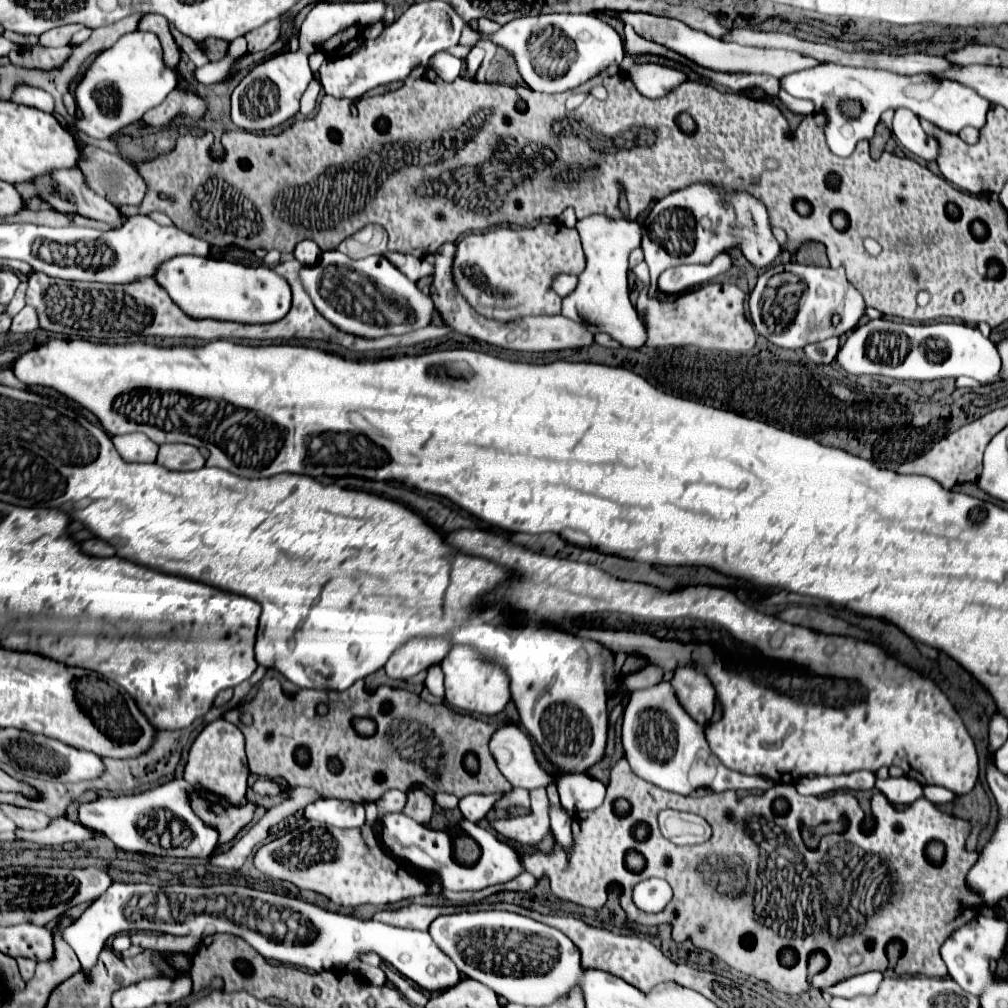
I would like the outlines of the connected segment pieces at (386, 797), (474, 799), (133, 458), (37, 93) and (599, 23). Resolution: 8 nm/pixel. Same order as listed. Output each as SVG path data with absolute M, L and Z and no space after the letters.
M391 789L391 791L383 793L383 797L381 797L381 799L377 799L379 819L383 817L383 813L397 813L397 811L401 811L401 809L403 809L403 805L405 805L405 801L407 801L407 795L405 795L405 793L401 793L401 791Z
M499 792L493 795L467 795L459 801L459 809L463 813L465 819L479 823L481 819L487 817L487 813L491 811L493 803L500 800L505 792Z
M127 433L127 435L113 435L111 437L117 453L127 463L151 463L157 457L157 443L149 441L145 435Z
M23 83L15 87L13 101L48 113L52 113L54 110L54 100L49 93L41 91L41 89L35 89L35 87L29 87L29 85L23 85Z
M535 15L513 19L489 37L495 45L513 53L523 81L543 93L563 93L579 87L599 75L609 65L619 65L623 59L623 41L619 33L595 15Z

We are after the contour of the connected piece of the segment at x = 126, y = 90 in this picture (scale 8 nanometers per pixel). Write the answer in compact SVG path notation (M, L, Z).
M127 33L113 47L97 55L79 81L75 99L83 115L75 121L75 125L79 131L95 139L111 137L119 129L139 121L149 109L157 107L175 89L175 79L175 71L163 65L163 51L155 33Z

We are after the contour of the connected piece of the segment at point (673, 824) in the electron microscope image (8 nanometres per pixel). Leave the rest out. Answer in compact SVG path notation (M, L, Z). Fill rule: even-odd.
M661 811L659 828L662 835L675 845L699 845L709 841L712 835L711 825L691 811Z

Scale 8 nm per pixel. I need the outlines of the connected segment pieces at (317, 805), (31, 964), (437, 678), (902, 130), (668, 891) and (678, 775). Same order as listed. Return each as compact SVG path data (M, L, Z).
M317 799L305 807L305 817L323 821L333 827L353 829L365 823L365 809L363 805L339 799Z
M17 959L17 963L19 963L19 973L21 973L21 979L27 983L31 977L33 977L33 973L35 973L35 965L37 965L37 961L31 961L31 959Z
M431 665L431 669L427 669L425 687L427 687L433 695L443 697L443 673L441 673L439 665Z
M897 109L895 111L893 135L899 139L899 143L905 149L915 153L917 157L921 157L927 162L937 159L939 143L935 141L935 137L929 137L923 131L923 127L919 123L919 117L915 113L911 113L909 109Z
M650 878L635 885L633 903L645 913L659 913L671 901L672 889L663 879Z
M661 681L647 689L637 689L629 695L625 705L625 725L621 727L621 743L631 769L645 781L679 795L689 795L699 787L711 787L713 791L727 789L769 789L771 779L743 775L721 765L717 757L711 755L703 727L687 717L685 709L679 705L671 685Z

